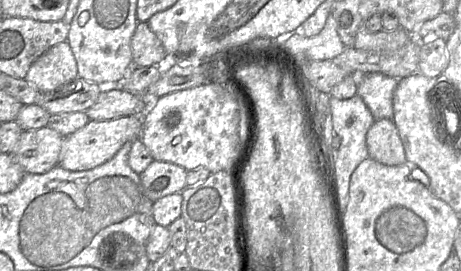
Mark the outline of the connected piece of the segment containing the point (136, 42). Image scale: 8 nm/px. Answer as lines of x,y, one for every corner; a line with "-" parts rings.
138,22
131,39
132,67
149,67
166,62
167,54
147,22

